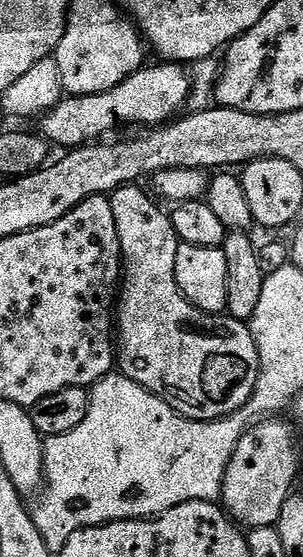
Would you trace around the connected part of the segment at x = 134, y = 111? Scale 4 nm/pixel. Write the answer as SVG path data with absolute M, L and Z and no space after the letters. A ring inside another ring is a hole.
M179 63L155 64L159 65L148 64L138 69L132 77L126 77L120 85L112 89L64 96L50 111L38 118L38 136L44 142L52 141L53 144L60 145L60 150L70 151L106 138L103 136L113 132L119 121L123 125L162 127L178 118L188 108L191 74Z

